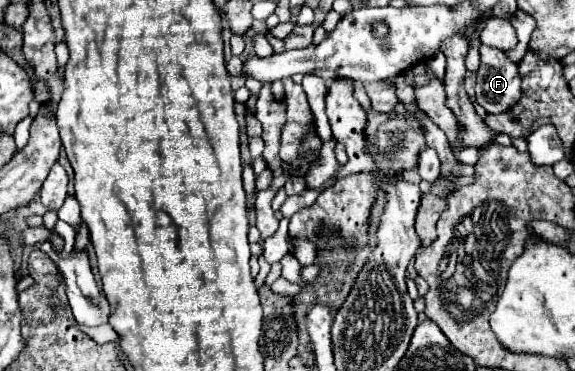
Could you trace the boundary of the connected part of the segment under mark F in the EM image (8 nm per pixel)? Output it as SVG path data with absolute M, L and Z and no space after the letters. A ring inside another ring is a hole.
M479 47L481 65L477 71L477 101L487 113L499 113L511 107L521 95L517 65L497 47Z

